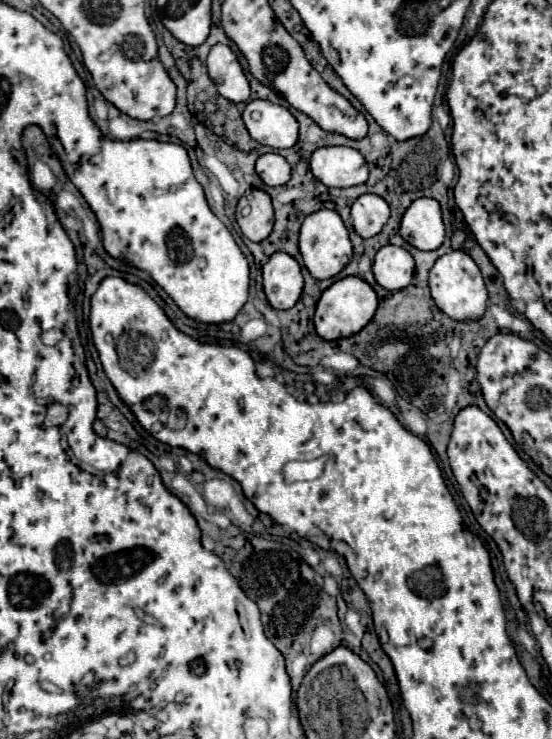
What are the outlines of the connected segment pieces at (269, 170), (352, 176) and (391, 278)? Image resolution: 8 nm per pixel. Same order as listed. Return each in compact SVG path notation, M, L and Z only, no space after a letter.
M264 154L256 162L256 172L268 186L284 186L290 180L290 164L280 154Z
M348 146L318 148L312 154L310 168L324 186L350 188L368 180L368 164L364 156Z
M384 246L374 258L374 276L386 290L402 290L412 282L414 258L402 246Z

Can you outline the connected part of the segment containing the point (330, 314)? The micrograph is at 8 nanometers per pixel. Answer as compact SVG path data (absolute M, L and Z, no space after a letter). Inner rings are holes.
M346 276L342 280L336 280L330 288L326 288L322 292L318 306L316 306L316 316L314 316L316 332L324 340L348 338L352 334L360 332L372 320L376 308L378 308L378 296L376 296L374 288L358 276Z

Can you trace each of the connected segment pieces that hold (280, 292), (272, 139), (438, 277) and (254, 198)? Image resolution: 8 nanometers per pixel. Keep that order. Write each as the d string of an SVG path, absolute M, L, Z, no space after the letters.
M276 252L262 268L264 292L272 308L288 310L292 308L304 288L304 278L300 264L286 252Z
M252 100L242 116L250 136L264 146L292 148L298 140L298 122L284 106L270 100Z
M450 250L448 254L436 260L436 264L430 270L430 290L436 306L454 320L480 318L488 306L488 292L480 268L472 260L472 256L468 256L462 250Z
M258 188L246 190L236 206L236 220L248 240L262 242L268 238L274 226L274 208L270 196Z

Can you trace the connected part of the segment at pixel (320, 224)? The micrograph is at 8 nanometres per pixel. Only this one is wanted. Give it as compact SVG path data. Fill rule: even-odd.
M318 210L310 216L306 216L302 230L300 230L300 252L304 258L304 264L316 280L326 280L342 272L342 268L352 258L352 242L348 236L348 230L336 210Z

